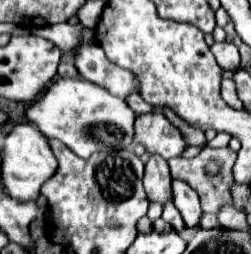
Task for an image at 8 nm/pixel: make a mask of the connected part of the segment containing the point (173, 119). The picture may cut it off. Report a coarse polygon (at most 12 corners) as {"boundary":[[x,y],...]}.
{"boundary":[[168,107],[162,111],[173,126],[183,132],[189,146],[205,142],[199,128],[182,120]]}

